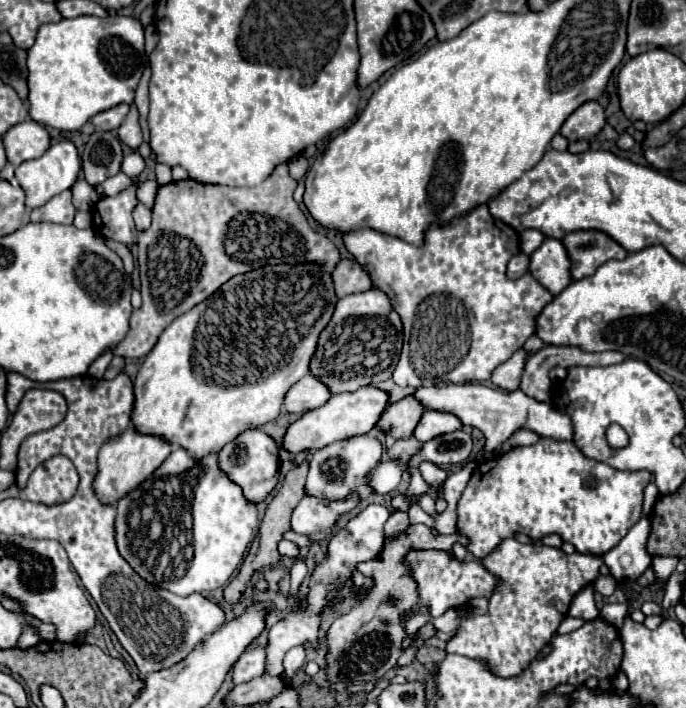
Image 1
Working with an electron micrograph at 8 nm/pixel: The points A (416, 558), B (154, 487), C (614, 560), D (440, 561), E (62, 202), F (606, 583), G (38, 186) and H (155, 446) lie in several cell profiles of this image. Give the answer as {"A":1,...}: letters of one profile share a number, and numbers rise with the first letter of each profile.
{"A":1,"B":2,"C":3,"D":1,"E":4,"F":5,"G":6,"H":7}

